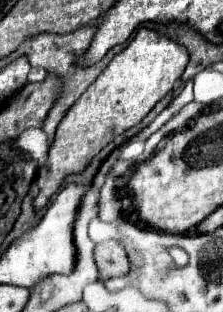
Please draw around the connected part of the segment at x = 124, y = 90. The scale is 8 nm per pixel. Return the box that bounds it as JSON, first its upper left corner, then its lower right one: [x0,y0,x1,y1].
[34,28,188,210]

